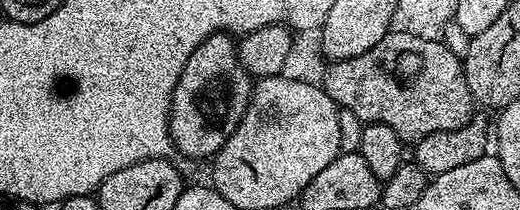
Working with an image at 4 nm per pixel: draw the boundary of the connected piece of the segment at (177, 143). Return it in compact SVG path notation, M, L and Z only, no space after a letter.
M212 33L193 54L175 83L169 108L169 134L174 150L185 157L212 159L243 119L253 93L254 82L237 57L238 42L229 33Z

